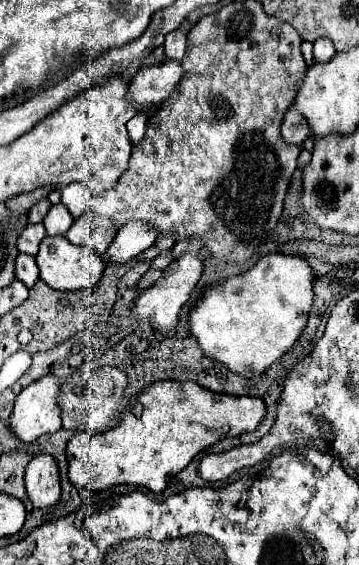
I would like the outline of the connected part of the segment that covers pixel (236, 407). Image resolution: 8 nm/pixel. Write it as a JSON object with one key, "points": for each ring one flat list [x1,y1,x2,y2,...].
{"points":[[157,381,137,395,139,411,123,413,117,427,105,433,79,433,67,445,69,481,89,491,113,485,137,485,161,493,169,479,183,471,203,449,221,437,255,431,265,417,265,403,257,397,217,395,193,381]]}

